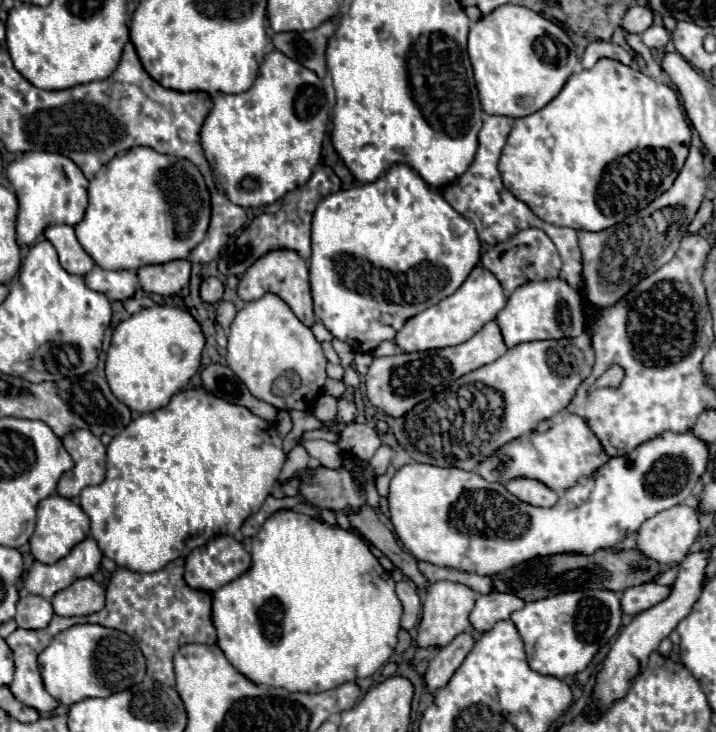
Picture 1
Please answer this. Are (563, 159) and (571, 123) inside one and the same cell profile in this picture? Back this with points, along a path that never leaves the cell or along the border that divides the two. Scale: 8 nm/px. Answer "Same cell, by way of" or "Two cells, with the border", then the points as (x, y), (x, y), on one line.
Same cell, by way of (560, 126)

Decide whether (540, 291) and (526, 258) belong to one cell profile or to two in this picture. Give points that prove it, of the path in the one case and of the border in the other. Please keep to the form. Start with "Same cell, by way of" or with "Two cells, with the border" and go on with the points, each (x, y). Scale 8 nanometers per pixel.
Two cells, with the border (508, 294), (526, 282), (541, 282), (559, 277)

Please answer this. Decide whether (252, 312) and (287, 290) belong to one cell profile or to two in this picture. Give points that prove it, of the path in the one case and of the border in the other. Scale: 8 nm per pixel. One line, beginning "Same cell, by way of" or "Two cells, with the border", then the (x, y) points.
Two cells, with the border (246, 303), (259, 300), (264, 294), (275, 294), (290, 306), (296, 318), (304, 326), (312, 329)

